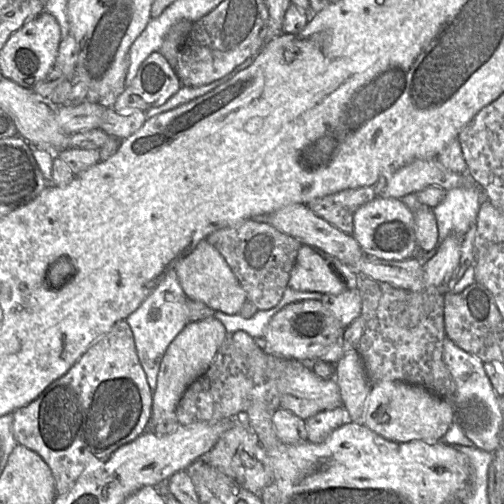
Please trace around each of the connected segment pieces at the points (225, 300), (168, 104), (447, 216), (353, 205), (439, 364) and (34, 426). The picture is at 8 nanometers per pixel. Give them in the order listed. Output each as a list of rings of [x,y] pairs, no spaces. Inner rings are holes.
[[[202,239],[174,266],[179,283],[188,299],[202,302],[214,311],[238,314],[247,301],[247,296],[229,265],[207,239]]]
[[[255,56],[248,58],[246,61],[244,61],[242,64],[237,66],[227,75],[225,75],[222,78],[215,80],[211,83],[208,83],[206,85],[199,86],[199,87],[187,87],[187,86],[181,85],[178,92],[176,94],[174,94],[172,97],[170,97],[163,105],[158,106],[158,107],[153,107],[153,108],[145,111],[145,115],[147,117],[147,119],[154,117],[156,115],[159,115],[163,112],[172,110],[195,98],[205,95],[206,93],[212,91],[213,89],[217,88],[218,86],[222,85],[223,83],[227,82],[228,80],[230,80],[237,73],[250,67],[251,64],[254,62],[254,59],[255,59]]]
[[[466,183],[447,190],[442,201],[432,208],[438,229],[436,245],[429,252],[422,252],[423,254],[418,249],[418,258],[422,262],[430,259],[444,239],[451,234],[463,238],[471,227],[476,226],[480,204],[487,199],[475,183]]]
[[[374,186],[345,189],[313,199],[306,204],[316,215],[346,234],[353,233],[353,215],[362,205],[377,197]]]
[[[379,283],[381,298],[375,315],[365,323],[357,352],[360,354],[368,380],[372,385],[383,381],[400,381],[420,386],[453,405],[456,385],[443,360],[444,294],[434,293],[423,299],[423,312],[414,327],[401,324],[400,316],[406,310],[415,292]]]
[[[120,320],[114,324],[111,330],[94,342],[81,358],[63,376],[51,383],[34,401],[30,404],[15,410],[13,414],[13,434],[17,444],[21,444],[36,452],[48,465],[55,481],[56,496],[68,492],[81,477],[82,474],[89,474],[101,468],[111,455],[121,446],[135,440],[151,425],[153,392],[148,384],[146,374],[140,364],[133,333],[126,320]]]

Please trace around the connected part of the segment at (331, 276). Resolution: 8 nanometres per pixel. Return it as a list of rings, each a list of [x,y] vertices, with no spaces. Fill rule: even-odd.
[[[302,245],[291,271],[288,286],[302,292],[338,295],[347,290],[342,278],[314,248]]]

